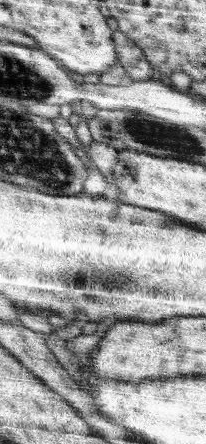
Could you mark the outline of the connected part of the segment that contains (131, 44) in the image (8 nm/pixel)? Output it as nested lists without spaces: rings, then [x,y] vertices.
[[[121,30],[115,32],[120,64],[125,68],[127,76],[137,80],[149,80],[153,76],[152,62],[147,58],[142,46],[128,38]]]

